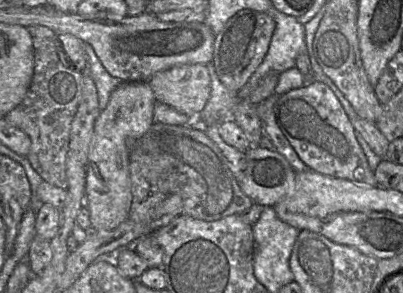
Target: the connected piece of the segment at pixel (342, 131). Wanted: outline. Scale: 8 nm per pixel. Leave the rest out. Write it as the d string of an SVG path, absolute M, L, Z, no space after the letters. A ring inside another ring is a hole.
M309 81L308 83L306 83L304 86L300 88L291 89L288 92L279 95L274 103L274 113L275 113L276 123L279 129L281 130L282 134L287 139L287 141L289 142L290 146L293 148L293 150L295 151L299 159L309 169L316 171L318 173L327 175L327 176L348 179L351 181L355 181L361 184L368 184L371 186L377 185L374 171L370 168L367 157L365 156L361 146L359 145L359 142L355 138L355 130L353 126L351 125L338 99L335 97L335 95L333 94L333 92L330 90L330 88L327 85L325 85L322 82Z

